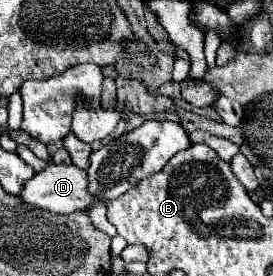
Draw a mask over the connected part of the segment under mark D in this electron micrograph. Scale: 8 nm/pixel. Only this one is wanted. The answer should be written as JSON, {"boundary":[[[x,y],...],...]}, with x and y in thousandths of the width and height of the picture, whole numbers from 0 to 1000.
{"boundary":[[[179,591],[158,620],[128,627],[106,656],[92,656],[70,721],[84,736],[172,757],[187,772],[267,772],[267,764],[311,764],[311,750],[341,743],[355,721],[311,692],[319,678],[319,634],[289,605],[267,598],[201,598]]]}

